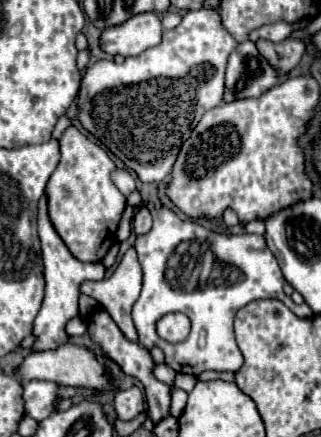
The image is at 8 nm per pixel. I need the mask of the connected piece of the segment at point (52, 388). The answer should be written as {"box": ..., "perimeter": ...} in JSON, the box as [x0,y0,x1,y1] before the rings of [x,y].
{"box":[24,380,99,420],"perimeter":[[[32,380],[24,384],[24,408],[26,408],[26,416],[34,418],[34,420],[44,420],[54,412],[54,398],[64,396],[64,398],[72,398],[76,395],[83,397],[97,396],[99,392],[89,388],[73,388],[60,387],[56,382],[40,382],[40,380]]]}

